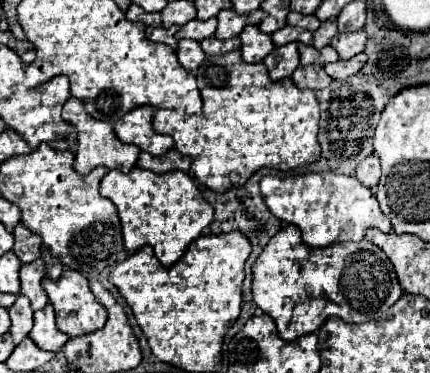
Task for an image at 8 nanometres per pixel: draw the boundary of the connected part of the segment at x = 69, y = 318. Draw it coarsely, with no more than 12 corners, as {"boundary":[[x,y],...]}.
{"boundary":[[76,270],[44,278],[56,326],[70,338],[96,332],[108,312]]}

